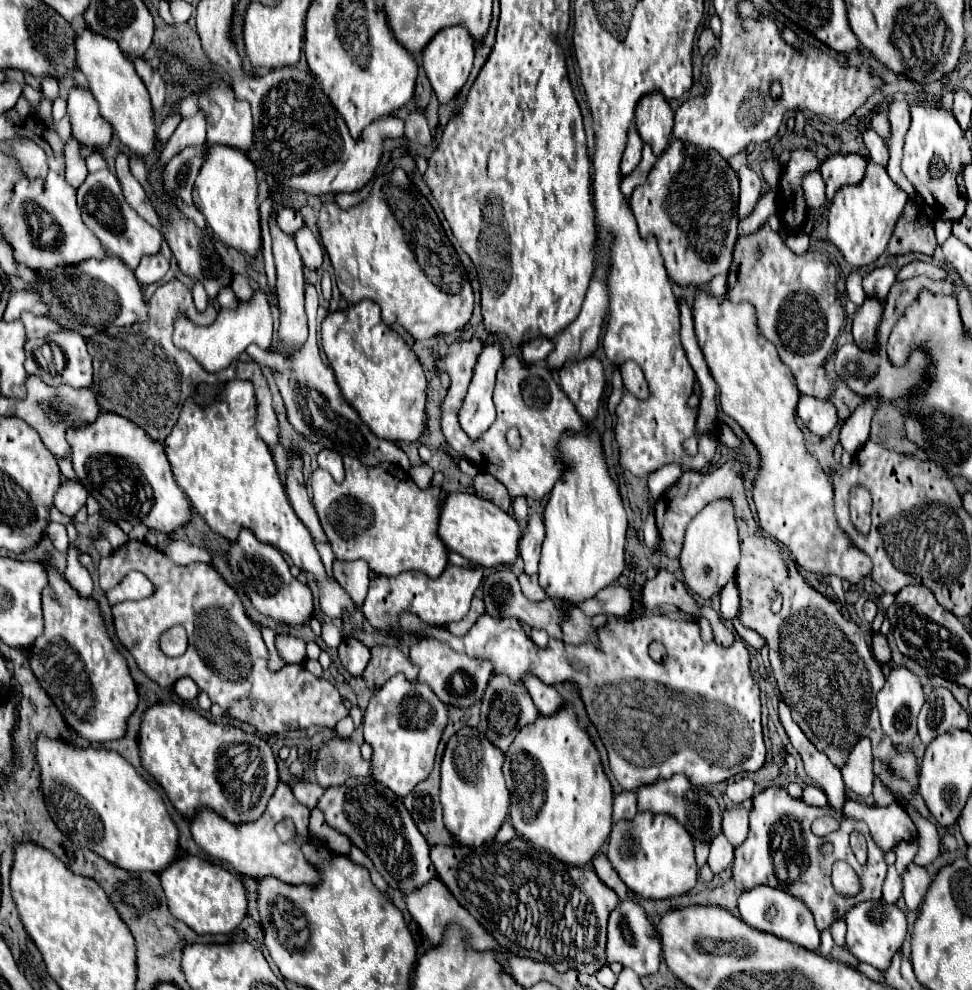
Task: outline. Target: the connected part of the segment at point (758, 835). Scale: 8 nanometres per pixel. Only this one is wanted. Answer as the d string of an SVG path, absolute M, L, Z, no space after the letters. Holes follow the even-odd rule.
M768 787L762 793L754 795L754 807L750 811L750 831L748 837L742 845L734 849L734 879L740 885L742 891L754 885L770 885L776 889L782 889L794 897L798 897L806 907L812 911L816 919L816 927L820 931L828 929L836 919L844 919L846 911L852 909L856 903L870 901L870 899L880 899L882 897L882 881L886 875L886 861L884 861L884 851L876 845L876 841L870 837L870 831L864 821L850 819L844 813L838 813L842 825L838 833L830 833L826 837L816 837L810 831L812 821L818 815L826 815L830 809L826 807L812 807L806 805L802 799L792 799L784 787ZM860 829L866 837L868 843L868 863L862 867L852 849L850 849L850 831ZM824 843L832 843L834 851L832 857L824 857L820 853L820 847ZM834 861L846 861L852 865L852 869L858 873L860 883L862 883L862 893L856 897L842 897L834 891L830 883L830 869Z

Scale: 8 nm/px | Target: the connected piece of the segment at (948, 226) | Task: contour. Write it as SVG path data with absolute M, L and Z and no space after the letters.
M937 217L934 223L934 229L937 231L937 243L939 246L942 246L952 232L952 222L944 221Z

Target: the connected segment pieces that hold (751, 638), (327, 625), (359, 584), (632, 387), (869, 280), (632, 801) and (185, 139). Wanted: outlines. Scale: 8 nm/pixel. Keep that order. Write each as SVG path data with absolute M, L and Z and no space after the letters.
M734 619L734 627L736 627L736 631L740 633L740 637L742 637L748 645L752 645L752 647L758 649L758 651L764 647L766 641L764 641L764 637L762 637L760 633L756 633L756 631L752 631L752 629L748 629L748 627L744 627L738 619Z
M320 619L320 623L322 623L322 639L324 639L324 643L326 643L328 647L336 649L338 643L342 641L340 629L338 629L332 621L328 621L328 619Z
M334 559L334 577L340 583L340 587L352 597L354 605L360 607L364 603L364 597L368 591L368 581L370 581L368 563Z
M624 361L624 365L620 365L620 373L622 373L622 379L624 379L624 383L626 383L626 389L632 393L632 395L636 395L636 397L640 397L640 399L644 399L648 393L648 387L646 387L646 379L644 379L644 375L642 375L642 369L636 365L636 363L632 363L632 361Z
M888 265L876 267L868 275L864 275L864 291L868 297L874 297L880 303L884 303L894 281L896 281L896 271L892 267L888 267Z
M622 791L614 797L614 821L620 819L632 819L638 813L636 809L636 793L634 791Z
M198 111L196 115L190 115L180 121L176 131L172 133L170 141L164 147L164 161L168 163L182 147L188 145L200 145L206 141L206 123L204 123L204 111Z

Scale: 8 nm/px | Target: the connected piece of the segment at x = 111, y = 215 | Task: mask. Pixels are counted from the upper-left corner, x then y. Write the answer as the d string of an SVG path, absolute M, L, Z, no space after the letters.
M106 169L88 173L86 181L78 189L78 207L82 211L84 223L100 239L106 253L120 257L130 269L136 269L144 255L160 253L162 233L156 227L152 227L150 223L144 223L144 219L140 219L140 215L136 215L136 211L132 211L132 207L126 203L124 195L120 191L120 183L114 177L114 173L110 173Z

